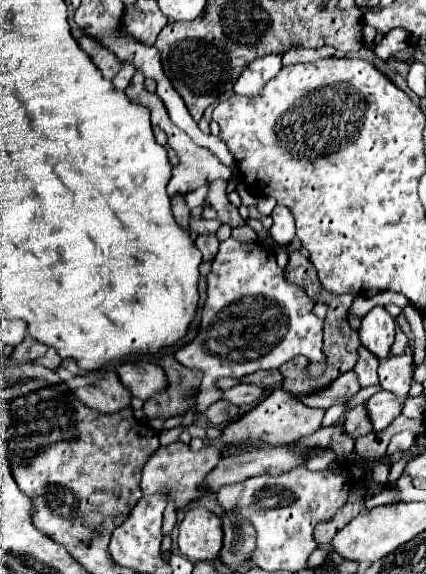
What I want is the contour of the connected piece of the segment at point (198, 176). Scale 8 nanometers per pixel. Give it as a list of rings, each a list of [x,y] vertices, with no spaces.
[[[135,71],[135,75],[133,75],[131,83],[127,85],[125,93],[127,93],[127,97],[129,97],[131,101],[137,101],[137,103],[141,103],[141,105],[145,105],[145,107],[151,109],[151,123],[153,123],[153,125],[159,125],[159,127],[167,133],[167,137],[169,137],[167,145],[179,155],[179,161],[181,161],[181,163],[179,163],[177,167],[173,167],[173,177],[171,177],[169,187],[167,187],[169,195],[173,197],[173,195],[177,195],[177,193],[181,193],[181,195],[191,193],[191,191],[195,191],[199,185],[203,185],[203,183],[207,183],[207,181],[211,183],[211,181],[215,181],[215,179],[231,179],[231,171],[229,171],[209,149],[195,145],[195,143],[189,139],[189,135],[187,135],[183,129],[179,129],[179,127],[169,119],[163,101],[157,99],[155,93],[149,93],[149,91],[145,89],[143,81],[145,81],[143,73],[141,73],[141,71]]]

